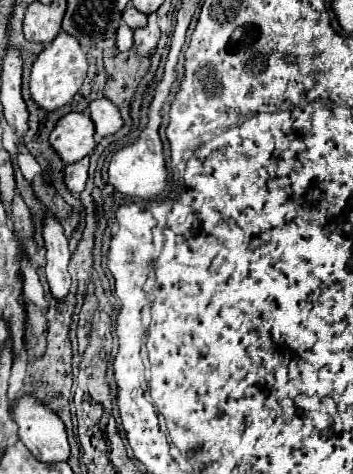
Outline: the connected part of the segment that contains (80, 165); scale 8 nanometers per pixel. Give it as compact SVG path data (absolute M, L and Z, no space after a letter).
M90 156L66 166L66 186L70 188L70 192L80 194L84 190L88 180L88 164L90 164Z

